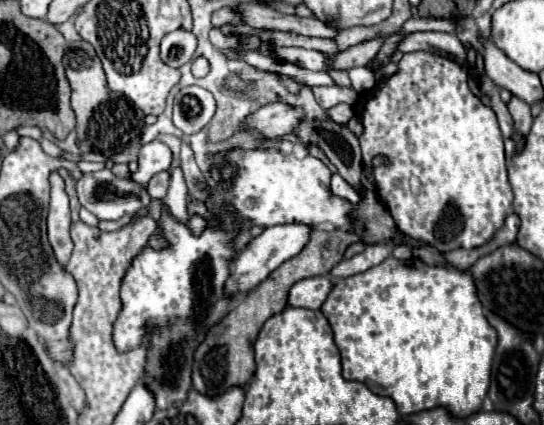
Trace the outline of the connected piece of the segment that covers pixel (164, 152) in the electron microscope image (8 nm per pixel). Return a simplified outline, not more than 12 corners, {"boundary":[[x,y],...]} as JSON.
{"boundary":[[162,141],[140,147],[132,179],[148,185],[154,173],[166,171],[172,151]]}

